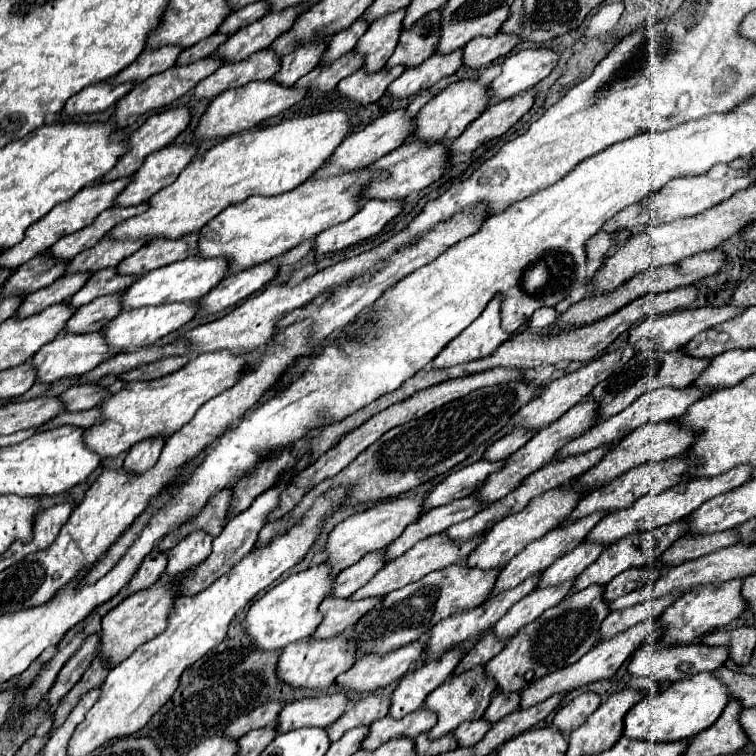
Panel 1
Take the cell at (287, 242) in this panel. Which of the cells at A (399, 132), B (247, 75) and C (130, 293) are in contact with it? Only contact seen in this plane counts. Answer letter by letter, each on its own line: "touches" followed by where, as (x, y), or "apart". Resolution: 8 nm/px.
A: touches (338, 174)
B: apart
C: touches (215, 258)

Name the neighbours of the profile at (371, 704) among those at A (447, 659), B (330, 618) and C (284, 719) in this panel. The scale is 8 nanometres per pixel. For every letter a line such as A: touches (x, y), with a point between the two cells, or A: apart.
A: touches (389, 705)
B: apart
C: touches (339, 716)

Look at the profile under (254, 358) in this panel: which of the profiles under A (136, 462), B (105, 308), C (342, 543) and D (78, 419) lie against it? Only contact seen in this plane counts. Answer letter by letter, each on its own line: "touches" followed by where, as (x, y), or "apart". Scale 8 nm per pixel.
A: touches (147, 439)
B: apart
C: apart
D: touches (99, 420)

